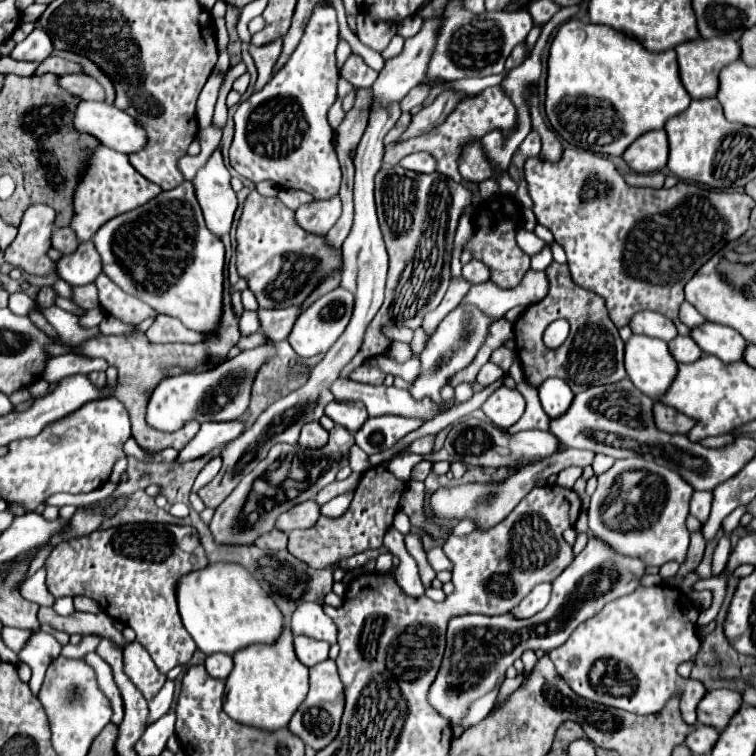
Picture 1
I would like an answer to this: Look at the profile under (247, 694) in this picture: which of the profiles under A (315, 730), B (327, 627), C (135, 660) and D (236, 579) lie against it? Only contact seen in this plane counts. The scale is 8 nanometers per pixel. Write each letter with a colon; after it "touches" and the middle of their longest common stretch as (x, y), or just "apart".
A: touches (303, 698)
B: touches (290, 630)
C: apart
D: touches (261, 643)

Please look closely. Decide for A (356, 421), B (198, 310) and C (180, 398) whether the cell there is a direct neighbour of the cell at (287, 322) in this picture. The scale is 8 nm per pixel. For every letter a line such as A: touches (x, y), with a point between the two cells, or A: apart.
A: apart
B: apart
C: touches (269, 339)

